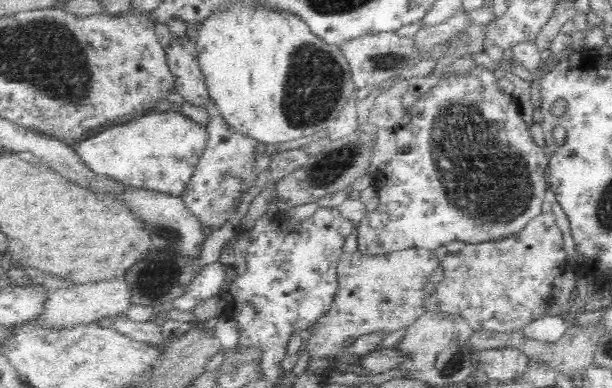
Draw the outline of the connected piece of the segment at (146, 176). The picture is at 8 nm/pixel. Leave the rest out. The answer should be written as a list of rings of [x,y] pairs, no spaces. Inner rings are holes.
[[[165,105],[92,137],[73,143],[73,148],[95,173],[129,183],[133,189],[144,188],[180,196],[195,173],[207,145],[208,131],[178,109],[168,111],[168,105]]]

